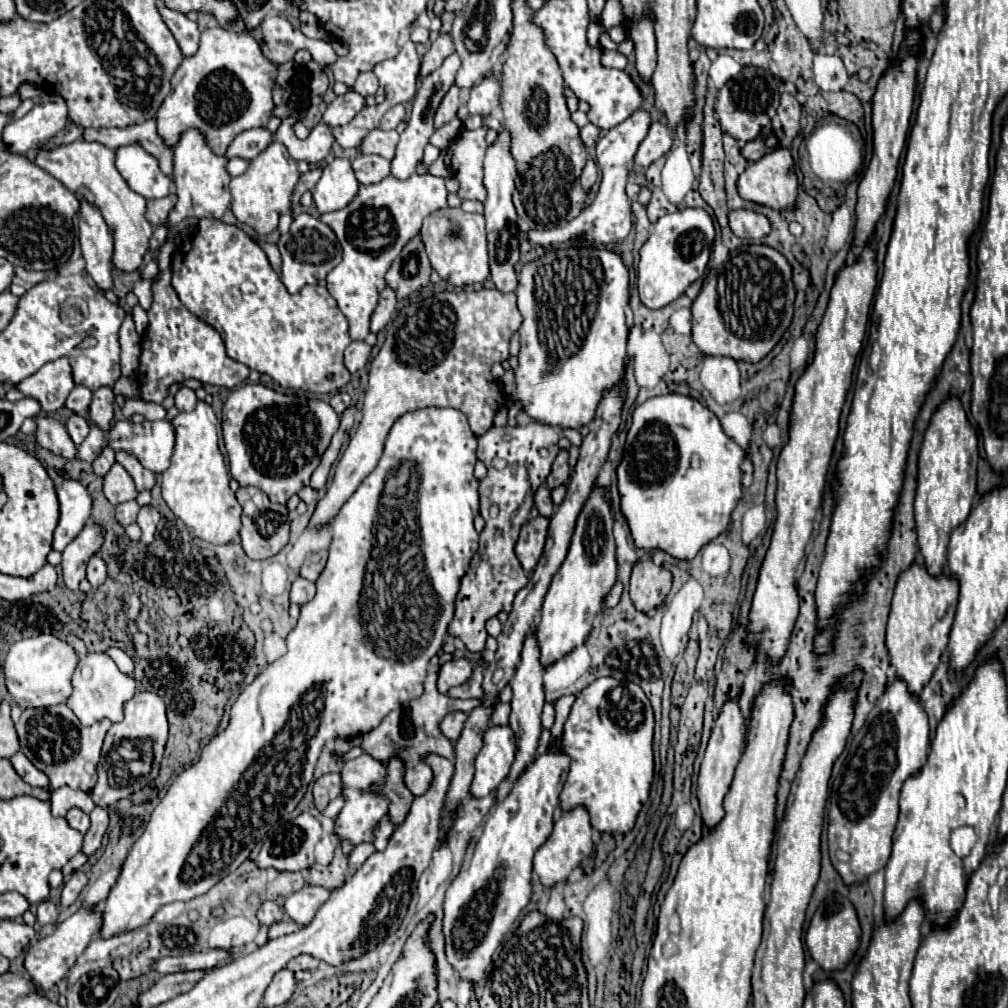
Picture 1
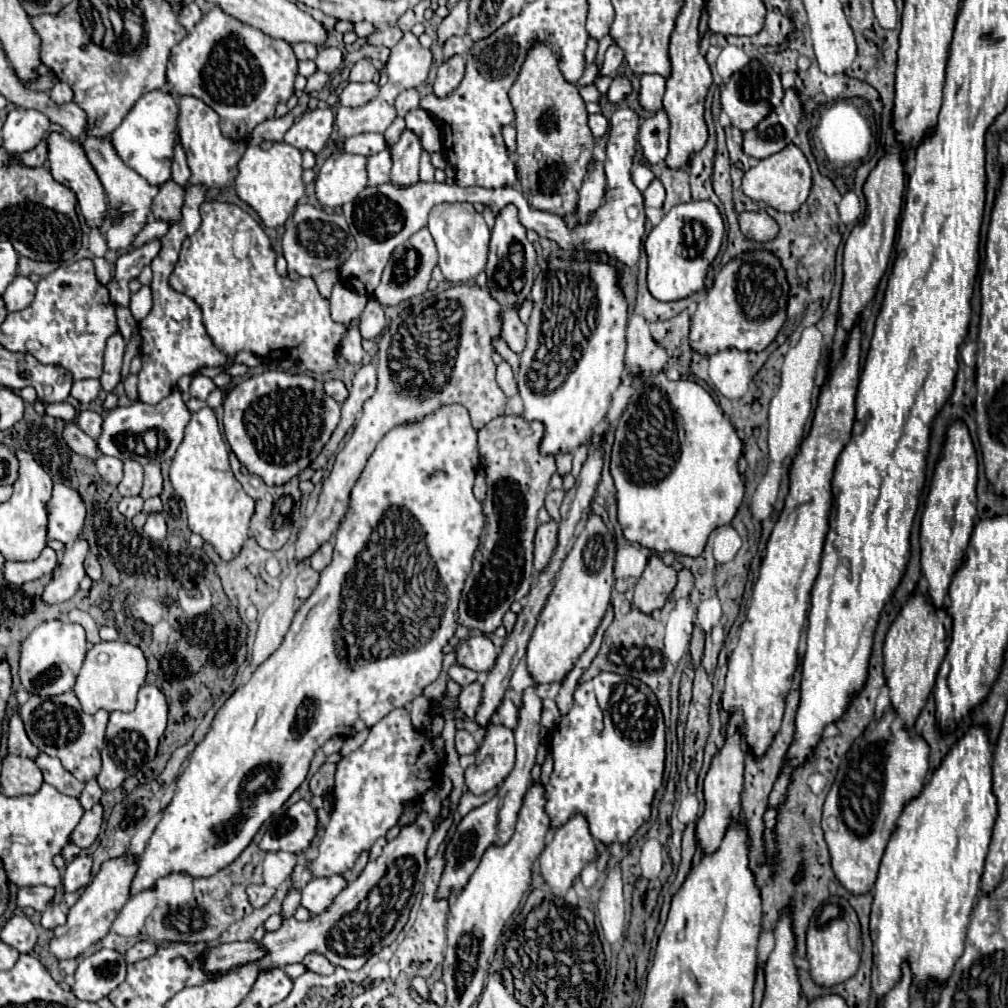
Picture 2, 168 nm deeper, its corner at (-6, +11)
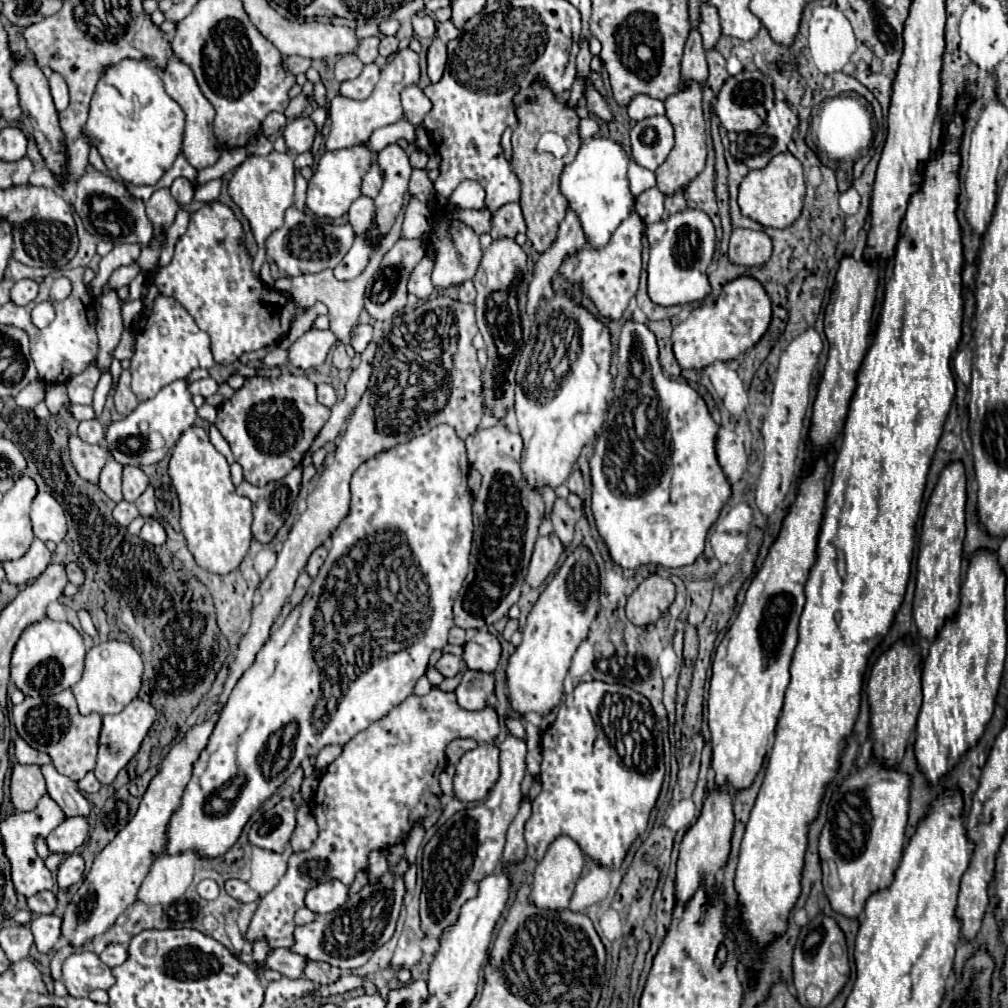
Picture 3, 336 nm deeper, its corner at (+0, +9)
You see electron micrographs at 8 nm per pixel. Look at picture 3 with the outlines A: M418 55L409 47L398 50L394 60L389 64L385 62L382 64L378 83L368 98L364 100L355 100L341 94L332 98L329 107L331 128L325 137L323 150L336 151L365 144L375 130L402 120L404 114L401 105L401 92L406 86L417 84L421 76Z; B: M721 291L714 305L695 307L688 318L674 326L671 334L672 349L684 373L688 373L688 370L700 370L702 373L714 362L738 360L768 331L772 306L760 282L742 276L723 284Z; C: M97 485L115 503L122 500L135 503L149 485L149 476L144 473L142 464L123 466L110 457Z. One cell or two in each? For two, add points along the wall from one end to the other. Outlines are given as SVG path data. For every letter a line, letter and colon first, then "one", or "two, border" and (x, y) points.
A: one
B: one
C: two, border (124, 466), (122, 468), (120, 487), (124, 499)

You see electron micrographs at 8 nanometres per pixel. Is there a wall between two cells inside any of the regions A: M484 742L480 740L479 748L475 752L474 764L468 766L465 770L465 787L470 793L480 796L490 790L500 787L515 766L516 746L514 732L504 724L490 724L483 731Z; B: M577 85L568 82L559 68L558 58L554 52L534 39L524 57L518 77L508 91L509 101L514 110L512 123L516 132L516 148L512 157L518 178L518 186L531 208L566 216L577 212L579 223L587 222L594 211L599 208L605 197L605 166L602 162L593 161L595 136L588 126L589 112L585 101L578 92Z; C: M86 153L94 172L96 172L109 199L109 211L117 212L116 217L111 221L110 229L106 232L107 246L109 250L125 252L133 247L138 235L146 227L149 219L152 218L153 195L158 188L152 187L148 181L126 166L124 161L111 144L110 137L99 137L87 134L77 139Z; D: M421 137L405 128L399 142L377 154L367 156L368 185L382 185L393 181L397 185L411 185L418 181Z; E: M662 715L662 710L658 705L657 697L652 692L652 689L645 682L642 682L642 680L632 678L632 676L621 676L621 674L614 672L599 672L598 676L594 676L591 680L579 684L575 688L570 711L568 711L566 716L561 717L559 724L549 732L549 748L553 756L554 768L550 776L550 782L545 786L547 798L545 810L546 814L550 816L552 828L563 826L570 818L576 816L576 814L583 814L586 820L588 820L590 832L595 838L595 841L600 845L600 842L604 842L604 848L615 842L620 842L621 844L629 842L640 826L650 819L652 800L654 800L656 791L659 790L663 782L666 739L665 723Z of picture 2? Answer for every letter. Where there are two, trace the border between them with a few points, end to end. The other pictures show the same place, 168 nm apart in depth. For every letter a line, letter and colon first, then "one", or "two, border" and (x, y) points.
A: one
B: two, border (592, 160), (588, 165), (586, 175), (578, 190), (577, 211)
C: one
D: two, border (389, 148), (391, 157), (390, 180)
E: one

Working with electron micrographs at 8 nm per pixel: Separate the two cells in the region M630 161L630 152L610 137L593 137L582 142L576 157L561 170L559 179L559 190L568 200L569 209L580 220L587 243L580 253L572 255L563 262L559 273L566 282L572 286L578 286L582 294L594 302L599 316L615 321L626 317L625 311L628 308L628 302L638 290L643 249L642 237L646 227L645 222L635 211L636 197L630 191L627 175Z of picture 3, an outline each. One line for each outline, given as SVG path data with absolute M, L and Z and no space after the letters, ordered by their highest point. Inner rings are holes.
M593 137L582 142L580 149L577 150L576 157L561 170L559 190L568 200L569 209L580 220L581 229L585 234L589 249L603 249L604 246L607 246L620 224L626 218L631 217L632 212L635 211L636 197L630 191L627 175L630 161L630 152L610 137Z
M636 211L626 218L617 228L611 241L603 249L589 249L588 245L563 262L559 273L564 280L578 286L584 296L594 302L599 316L608 320L620 320L626 317L625 311L630 300L638 290L641 275L642 237L645 231L645 222L640 219Z

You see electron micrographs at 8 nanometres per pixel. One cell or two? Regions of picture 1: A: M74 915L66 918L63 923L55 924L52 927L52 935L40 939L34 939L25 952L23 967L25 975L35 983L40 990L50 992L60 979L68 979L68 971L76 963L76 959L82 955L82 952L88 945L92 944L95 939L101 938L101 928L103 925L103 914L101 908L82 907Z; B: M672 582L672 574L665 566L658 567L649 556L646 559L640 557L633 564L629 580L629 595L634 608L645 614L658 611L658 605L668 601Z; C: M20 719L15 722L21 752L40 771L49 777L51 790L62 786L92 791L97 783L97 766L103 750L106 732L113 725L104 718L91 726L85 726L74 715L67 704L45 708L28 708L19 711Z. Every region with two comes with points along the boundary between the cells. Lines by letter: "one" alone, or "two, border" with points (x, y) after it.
A: one
B: one
C: one

